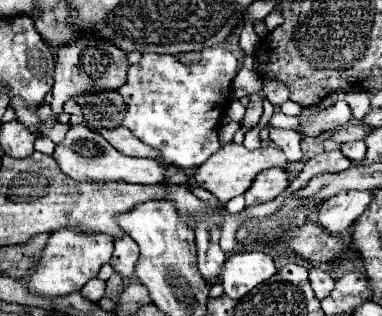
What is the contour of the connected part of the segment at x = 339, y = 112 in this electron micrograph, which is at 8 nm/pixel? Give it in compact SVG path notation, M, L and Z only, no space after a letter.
M344 100L336 102L332 108L314 112L312 116L308 112L300 114L302 126L304 126L304 134L308 138L320 138L324 134L332 134L334 130L346 126L352 118L352 112L348 108L348 104Z

